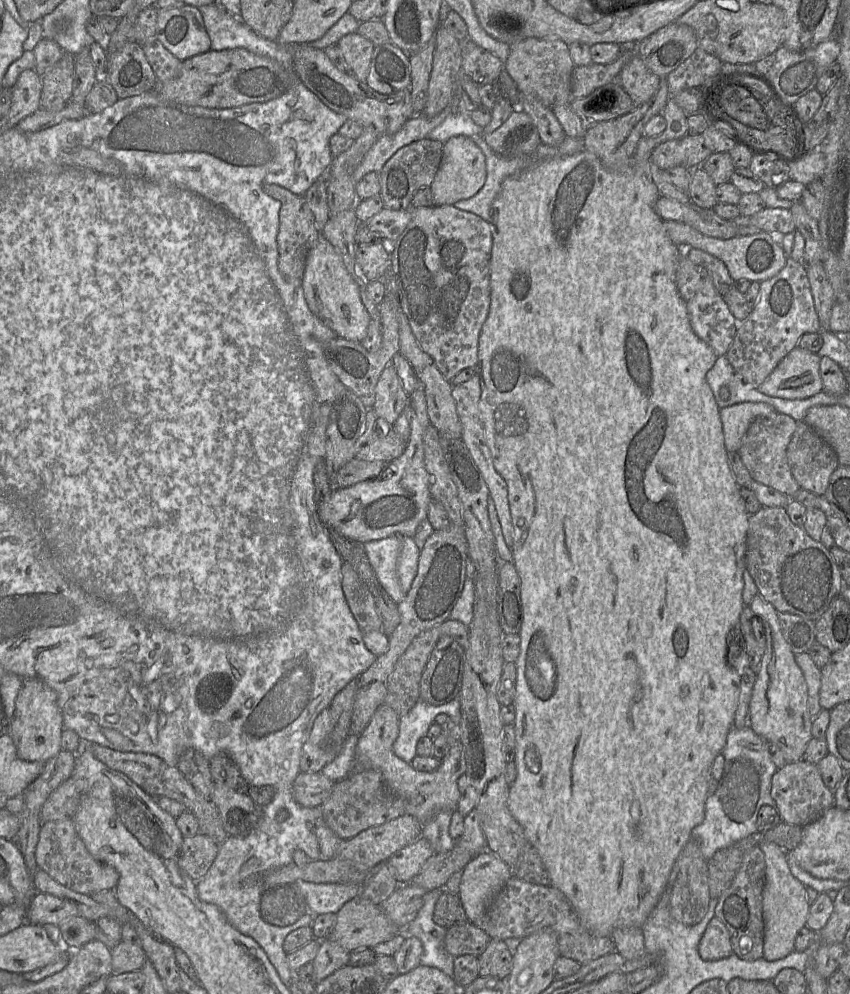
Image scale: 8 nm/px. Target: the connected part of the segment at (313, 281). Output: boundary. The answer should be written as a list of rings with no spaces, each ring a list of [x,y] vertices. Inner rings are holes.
[[[321,235],[307,255],[302,288],[309,309],[337,336],[356,342],[365,338],[371,317],[361,300],[359,286],[335,248]]]

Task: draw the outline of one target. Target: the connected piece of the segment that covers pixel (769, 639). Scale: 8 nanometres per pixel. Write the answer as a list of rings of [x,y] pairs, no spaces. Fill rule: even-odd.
[[[757,594],[749,605],[761,620],[765,637],[765,652],[757,672],[749,711],[748,726],[770,745],[776,745],[785,755],[787,763],[802,760],[809,741],[813,718],[808,711],[808,691],[804,675],[797,665],[795,654],[781,632],[777,610]]]

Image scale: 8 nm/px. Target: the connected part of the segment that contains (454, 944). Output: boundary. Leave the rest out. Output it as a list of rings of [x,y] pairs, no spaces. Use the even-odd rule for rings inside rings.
[[[466,921],[446,929],[444,948],[453,957],[466,954],[478,957],[489,941],[490,938],[483,929]]]

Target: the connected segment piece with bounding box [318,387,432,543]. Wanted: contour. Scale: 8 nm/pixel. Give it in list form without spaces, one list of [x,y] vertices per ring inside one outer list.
[[[423,387],[409,396],[406,409],[410,414],[411,431],[403,454],[387,463],[379,477],[334,489],[322,500],[318,515],[332,532],[365,543],[391,536],[414,537],[419,526],[426,521],[432,496],[424,461],[423,438],[431,422]]]

